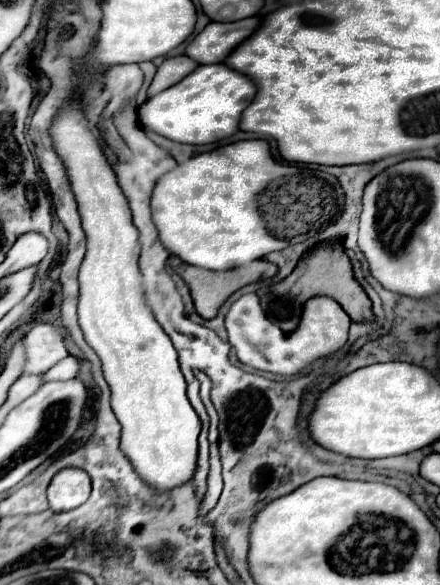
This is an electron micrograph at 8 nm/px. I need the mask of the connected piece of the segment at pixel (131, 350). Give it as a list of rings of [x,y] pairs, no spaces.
[[[69,103],[67,105],[67,111],[63,111],[63,115],[59,115],[59,119],[55,119],[55,131],[51,131],[51,135],[55,135],[55,147],[59,147],[59,155],[63,155],[63,161],[67,163],[67,175],[71,175],[71,187],[75,191],[75,197],[79,199],[79,213],[83,217],[83,231],[87,235],[87,255],[81,263],[81,269],[79,269],[79,325],[87,337],[87,343],[95,349],[95,353],[99,355],[101,363],[103,363],[103,375],[105,375],[105,381],[109,383],[111,387],[111,407],[123,427],[121,431],[121,451],[125,453],[125,457],[131,461],[135,473],[149,485],[153,487],[155,491],[171,491],[175,487],[181,487],[185,485],[187,481],[191,481],[191,477],[195,475],[197,471],[197,437],[199,437],[199,431],[201,431],[201,421],[197,417],[197,413],[193,411],[189,399],[187,399],[187,391],[185,391],[185,379],[183,379],[183,373],[179,369],[179,361],[177,361],[177,351],[171,343],[171,339],[167,337],[167,333],[159,327],[159,323],[155,321],[153,313],[149,311],[147,303],[145,303],[145,289],[143,289],[143,277],[139,273],[139,267],[137,267],[137,259],[139,259],[139,233],[137,233],[137,227],[133,225],[131,221],[131,211],[129,211],[129,205],[127,205],[127,199],[125,195],[121,193],[119,185],[117,185],[117,177],[111,169],[111,165],[105,161],[103,157],[103,151],[101,147],[97,145],[95,137],[91,135],[91,131],[87,129],[87,123],[83,119],[83,111],[79,111],[79,103]]]

